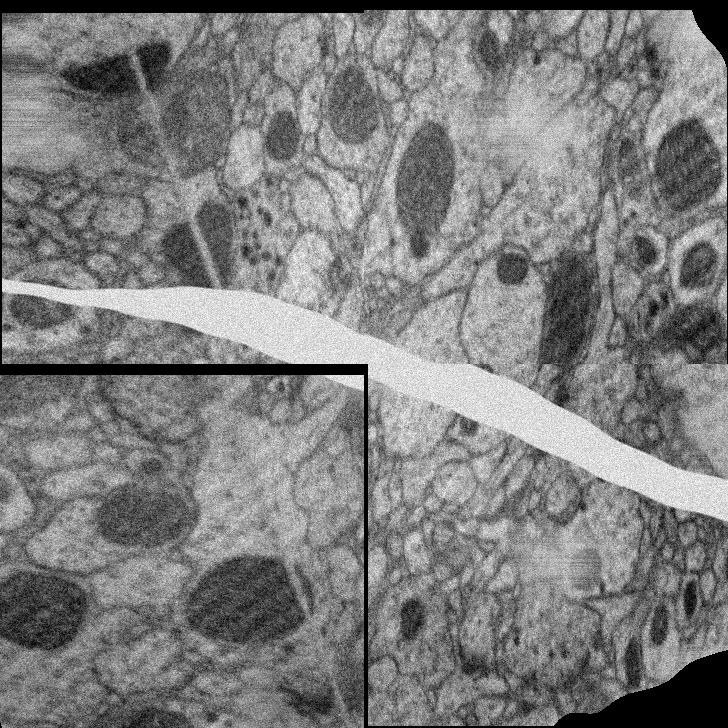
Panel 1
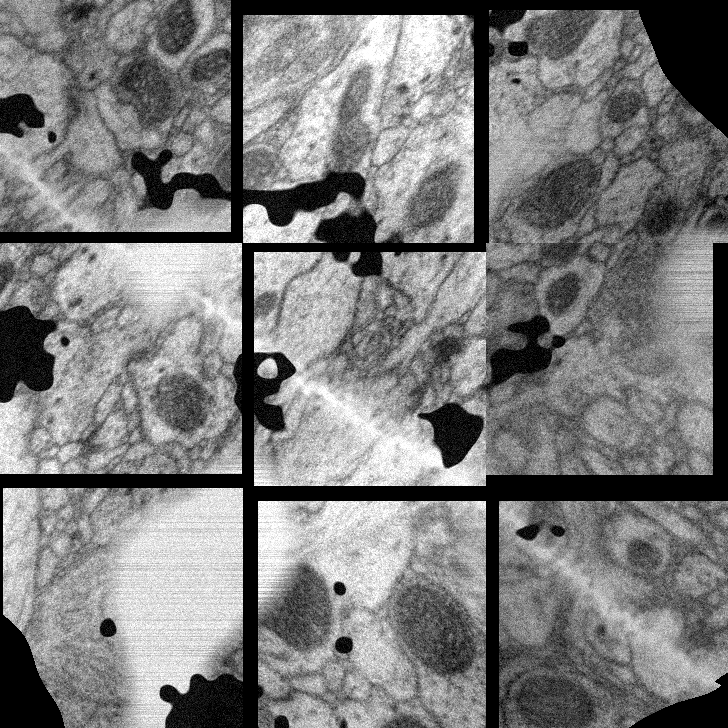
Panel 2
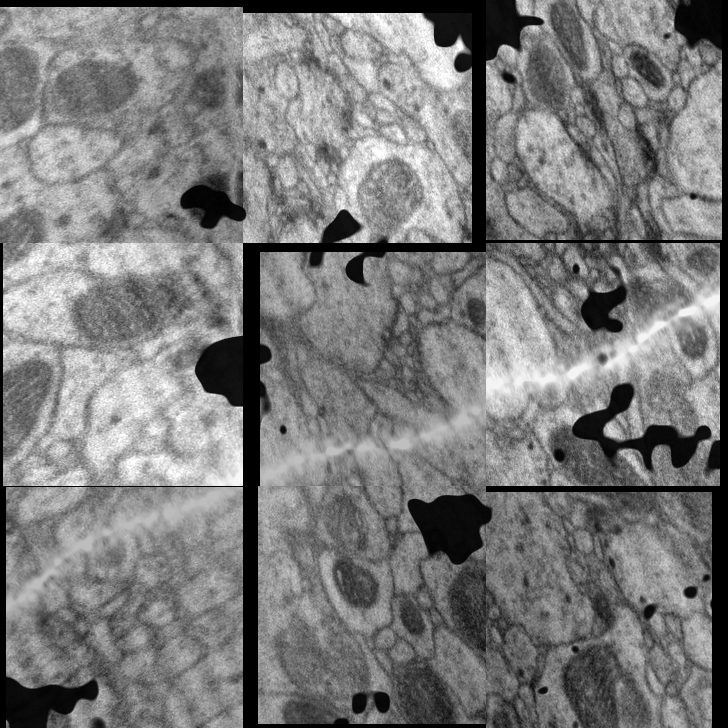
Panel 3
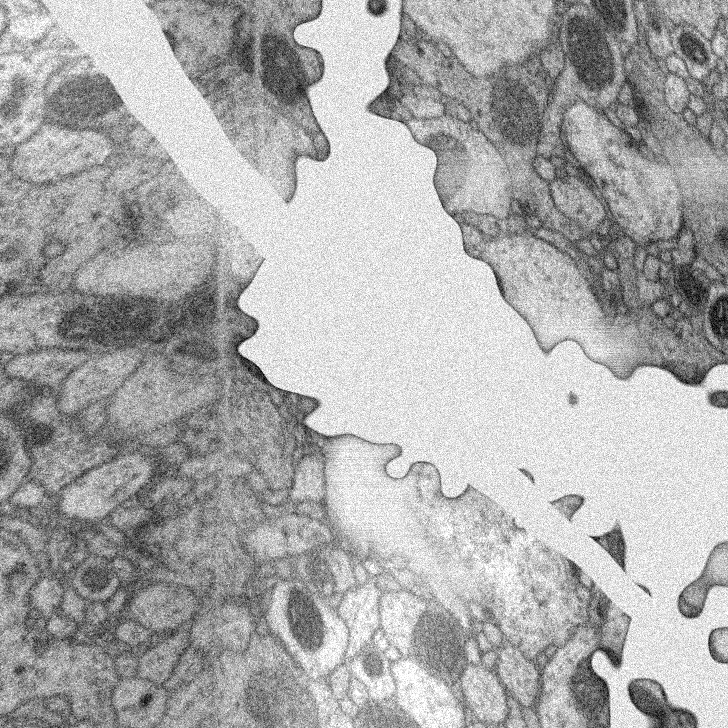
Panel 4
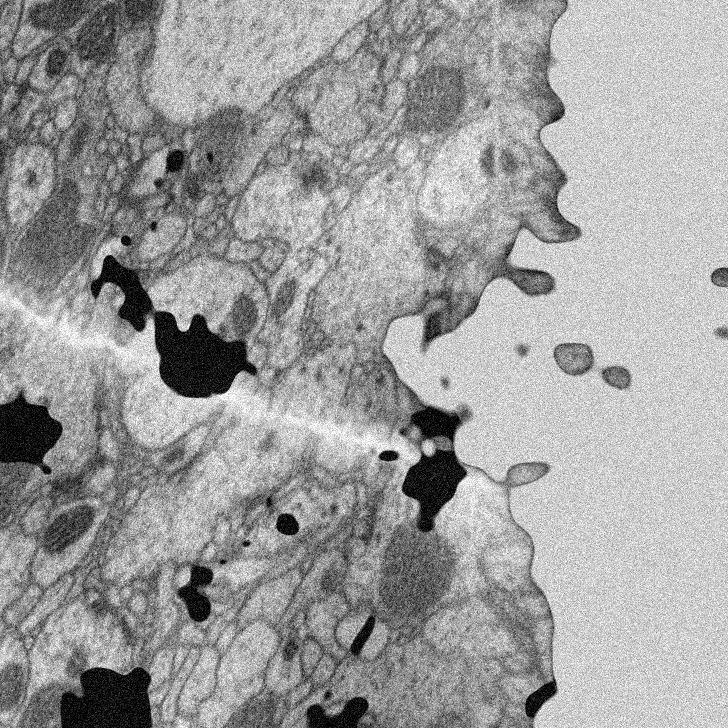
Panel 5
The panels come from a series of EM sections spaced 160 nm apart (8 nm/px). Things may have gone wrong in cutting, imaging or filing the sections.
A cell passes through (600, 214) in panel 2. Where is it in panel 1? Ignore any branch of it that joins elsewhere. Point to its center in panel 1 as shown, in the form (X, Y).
(299, 46)

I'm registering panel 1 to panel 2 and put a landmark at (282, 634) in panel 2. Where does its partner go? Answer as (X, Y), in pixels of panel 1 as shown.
(246, 632)

